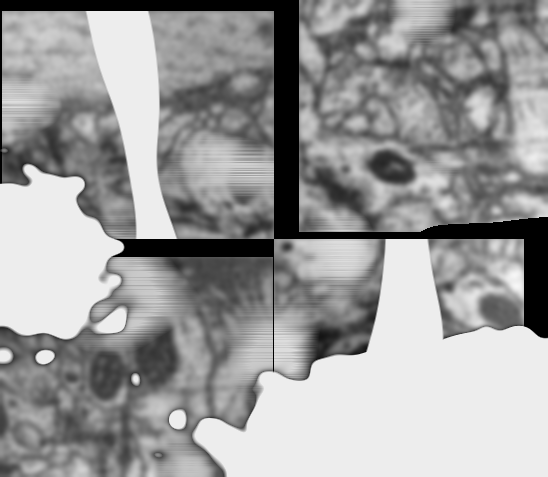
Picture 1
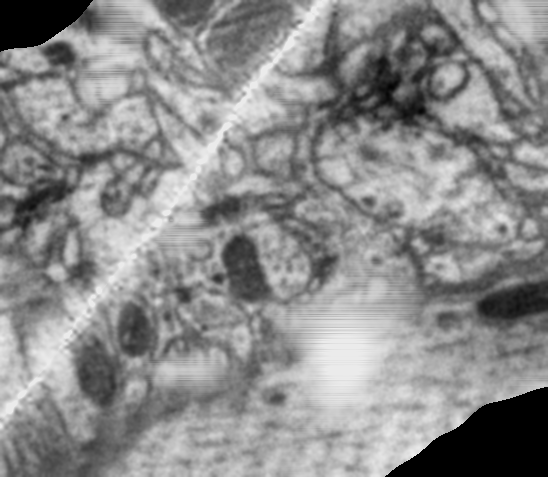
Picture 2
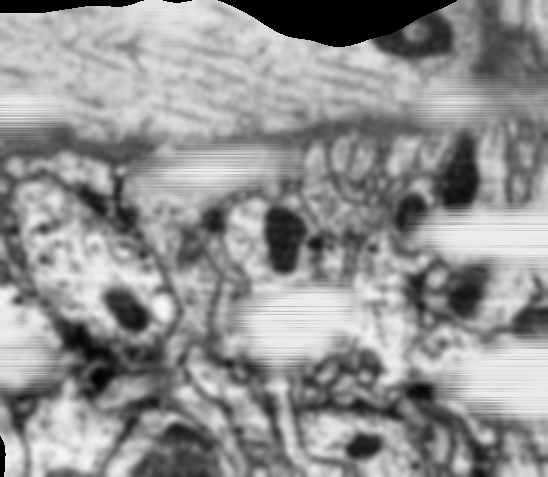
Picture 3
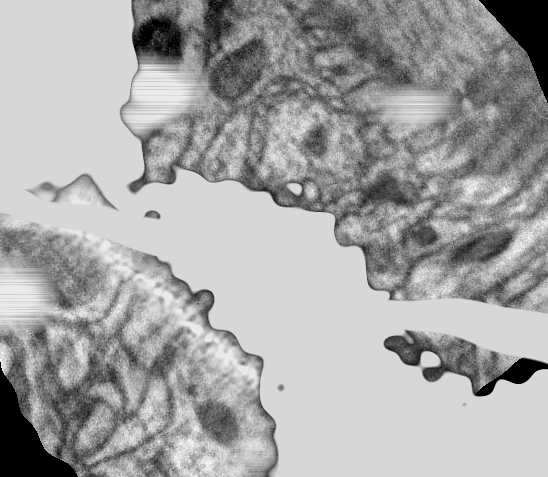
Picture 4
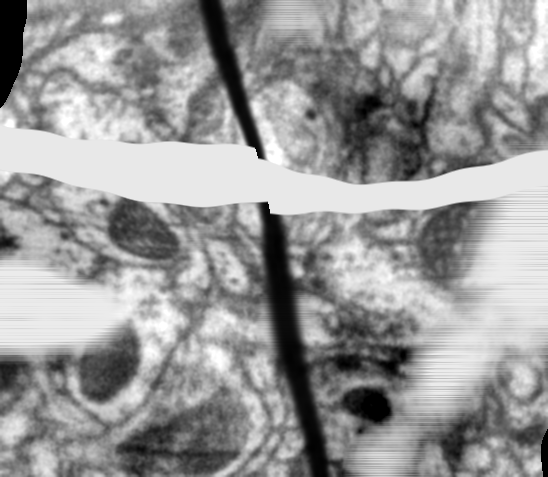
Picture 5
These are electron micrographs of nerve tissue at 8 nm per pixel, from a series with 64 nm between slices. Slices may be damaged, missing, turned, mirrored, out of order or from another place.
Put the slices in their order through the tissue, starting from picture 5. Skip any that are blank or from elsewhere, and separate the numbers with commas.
5, 4, 3, 2, 1

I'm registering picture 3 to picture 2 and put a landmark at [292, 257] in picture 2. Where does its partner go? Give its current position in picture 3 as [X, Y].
[235, 240]

